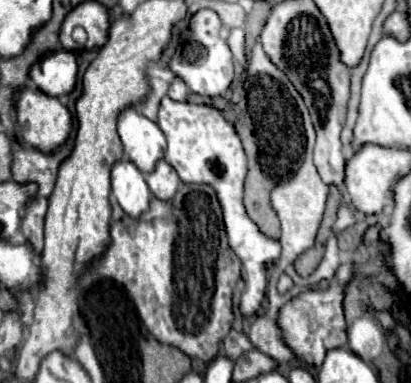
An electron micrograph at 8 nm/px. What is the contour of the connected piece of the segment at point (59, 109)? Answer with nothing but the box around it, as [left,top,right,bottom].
[17,85,73,153]

